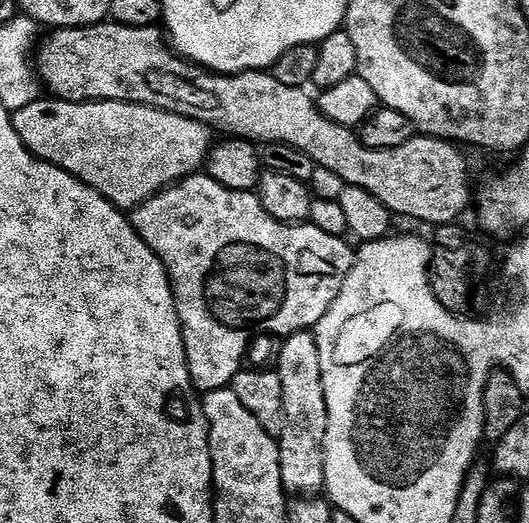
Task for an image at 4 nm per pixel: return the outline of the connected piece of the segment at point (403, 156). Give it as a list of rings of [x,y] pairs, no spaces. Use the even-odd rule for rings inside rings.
[[[102,23],[100,25],[85,25],[82,29],[53,29],[52,32],[50,32],[50,37],[40,42],[39,48],[36,50],[35,53],[35,68],[37,70],[38,78],[44,86],[46,90],[49,89],[54,98],[59,101],[130,101],[131,103],[135,103],[136,105],[150,105],[151,107],[155,107],[156,109],[162,109],[163,111],[171,111],[175,115],[183,115],[187,119],[195,119],[199,123],[203,123],[204,125],[209,126],[210,130],[218,131],[217,129],[222,129],[223,132],[225,132],[225,135],[228,135],[230,138],[233,139],[240,139],[242,141],[251,141],[254,143],[260,143],[262,146],[266,145],[286,145],[287,147],[295,147],[299,151],[303,151],[303,155],[307,155],[312,161],[317,164],[317,167],[319,168],[326,168],[327,171],[333,171],[335,175],[339,177],[342,181],[344,181],[345,185],[354,185],[355,187],[363,187],[363,191],[371,191],[371,195],[375,195],[375,199],[379,199],[379,203],[383,203],[383,207],[387,207],[390,211],[390,213],[396,215],[398,218],[401,217],[410,217],[413,221],[426,221],[427,224],[433,225],[432,227],[440,227],[442,225],[452,225],[454,222],[456,222],[458,219],[457,217],[461,217],[465,213],[465,208],[470,208],[471,205],[471,198],[474,196],[475,193],[475,185],[473,189],[473,185],[471,182],[469,182],[469,161],[467,158],[464,157],[462,150],[458,148],[456,144],[452,141],[441,141],[438,137],[427,137],[424,135],[415,135],[413,136],[407,143],[403,143],[403,147],[387,147],[386,149],[372,149],[371,147],[367,147],[364,145],[363,142],[361,142],[360,136],[354,130],[348,129],[347,127],[343,127],[339,123],[335,123],[331,119],[327,119],[327,115],[323,115],[317,107],[316,100],[311,96],[308,97],[308,92],[306,92],[305,89],[296,89],[295,87],[286,87],[283,83],[279,83],[279,79],[275,79],[272,75],[272,72],[269,71],[254,71],[251,73],[231,73],[231,74],[223,74],[223,73],[212,73],[210,69],[204,69],[202,65],[194,65],[193,62],[185,60],[184,57],[181,56],[180,53],[176,52],[172,45],[169,44],[166,34],[162,32],[160,28],[154,27],[152,25],[148,25],[147,27],[127,27],[126,25],[118,25],[116,23]]]

